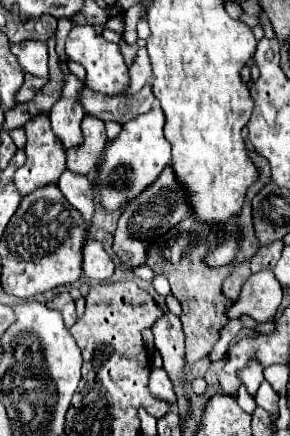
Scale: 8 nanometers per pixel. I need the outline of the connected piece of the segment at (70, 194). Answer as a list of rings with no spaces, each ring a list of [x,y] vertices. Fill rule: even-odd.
[[[66,169],[60,175],[60,179],[58,179],[56,185],[62,191],[62,195],[68,199],[68,203],[72,207],[76,207],[84,215],[86,223],[90,223],[92,213],[94,213],[94,195],[92,195],[92,183],[88,181],[88,177],[70,173]]]

